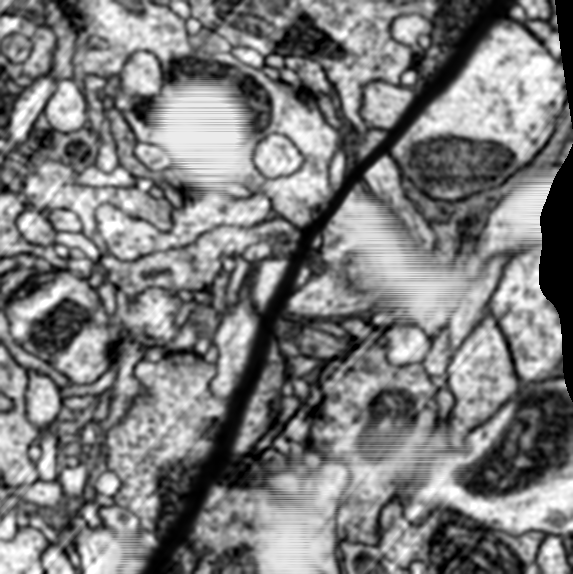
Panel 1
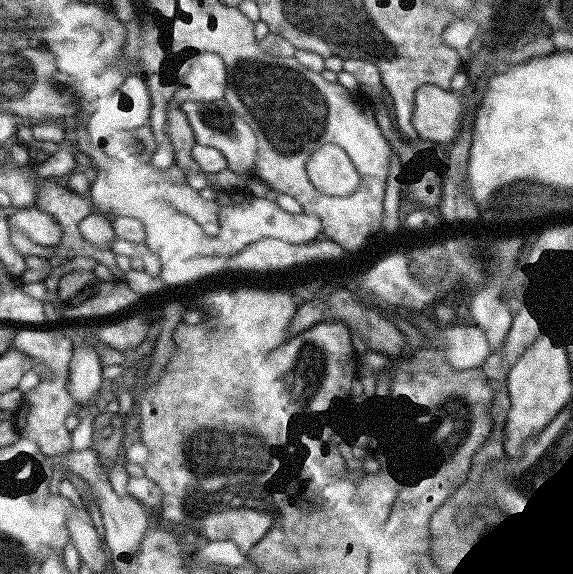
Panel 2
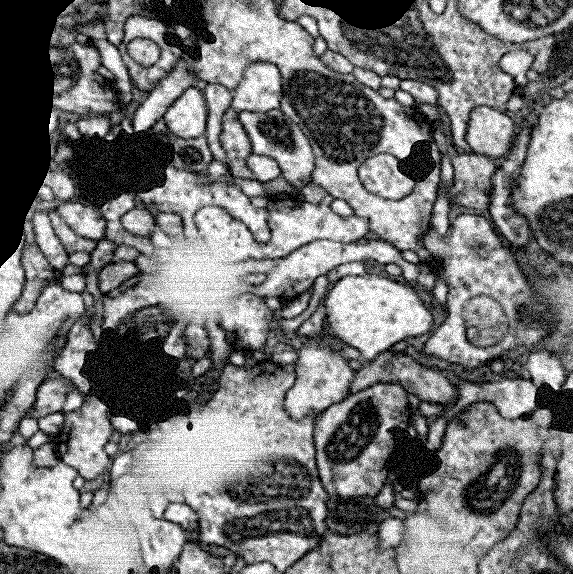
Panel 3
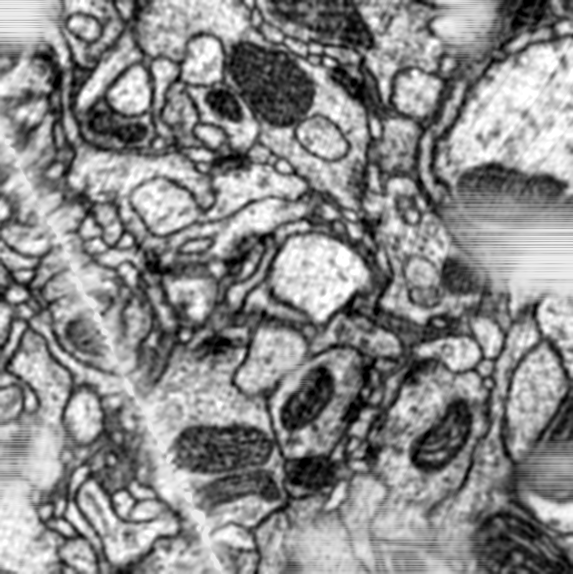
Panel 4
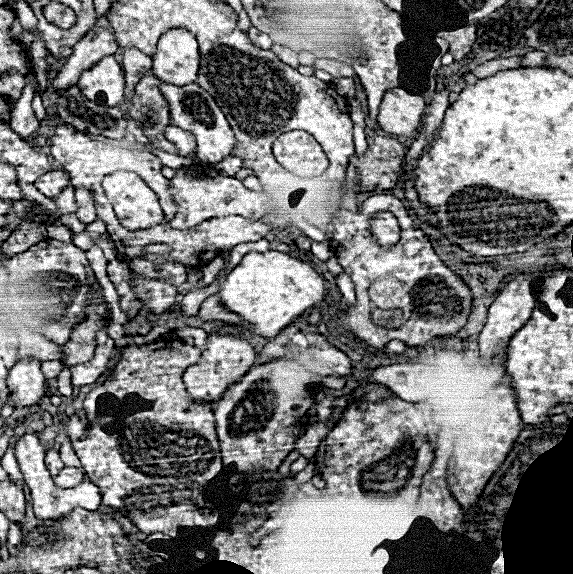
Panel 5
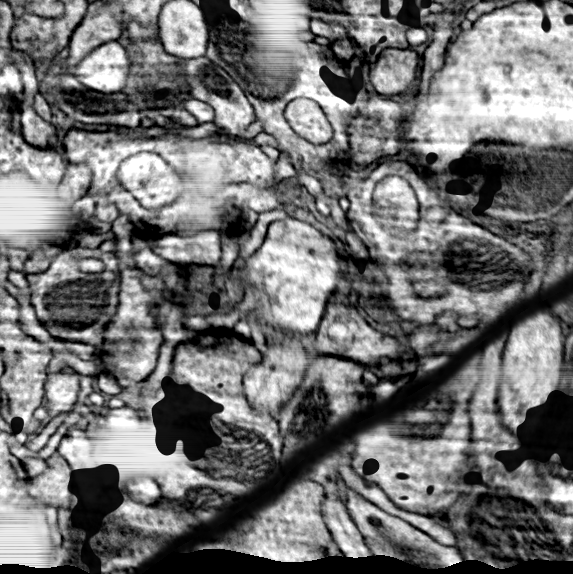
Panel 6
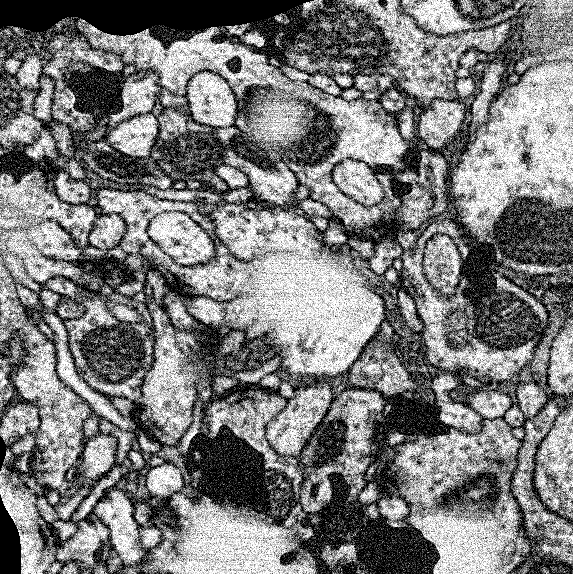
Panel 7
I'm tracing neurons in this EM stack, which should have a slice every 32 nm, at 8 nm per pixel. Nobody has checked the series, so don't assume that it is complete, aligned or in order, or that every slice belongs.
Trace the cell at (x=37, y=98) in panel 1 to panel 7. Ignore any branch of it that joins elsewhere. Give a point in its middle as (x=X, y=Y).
(x=140, y=92)

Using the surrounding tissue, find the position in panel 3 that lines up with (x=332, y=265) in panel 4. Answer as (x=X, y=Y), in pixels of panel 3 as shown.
(x=382, y=306)

